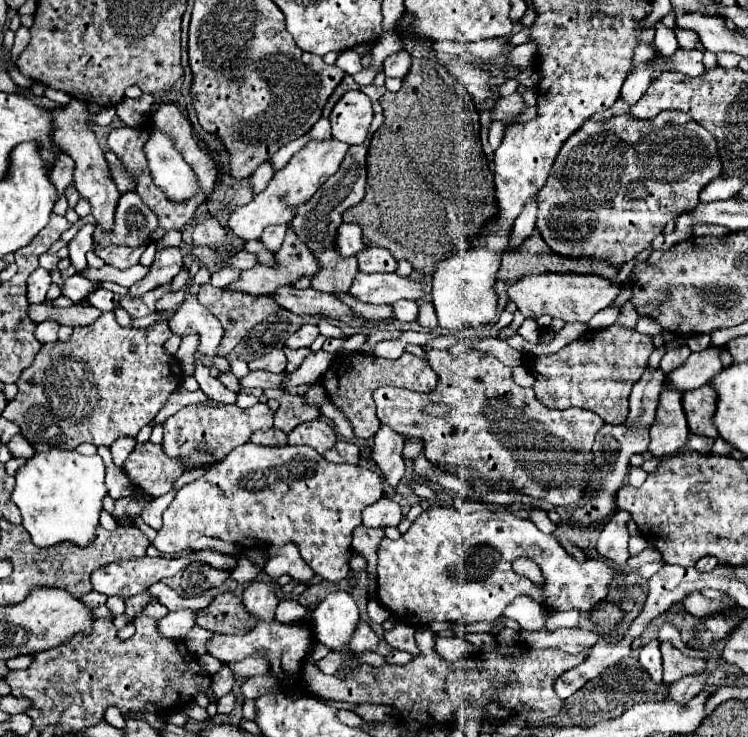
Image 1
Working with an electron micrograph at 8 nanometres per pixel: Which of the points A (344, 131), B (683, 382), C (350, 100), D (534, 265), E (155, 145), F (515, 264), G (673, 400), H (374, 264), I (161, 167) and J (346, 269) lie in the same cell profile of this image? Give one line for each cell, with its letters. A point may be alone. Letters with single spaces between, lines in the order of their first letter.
A C
B
D F
E I
G
H
J

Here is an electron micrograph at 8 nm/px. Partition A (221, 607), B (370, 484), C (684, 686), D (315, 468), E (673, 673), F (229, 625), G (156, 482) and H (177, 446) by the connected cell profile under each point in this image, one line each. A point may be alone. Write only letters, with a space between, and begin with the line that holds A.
A F
B D
C
E
G
H

